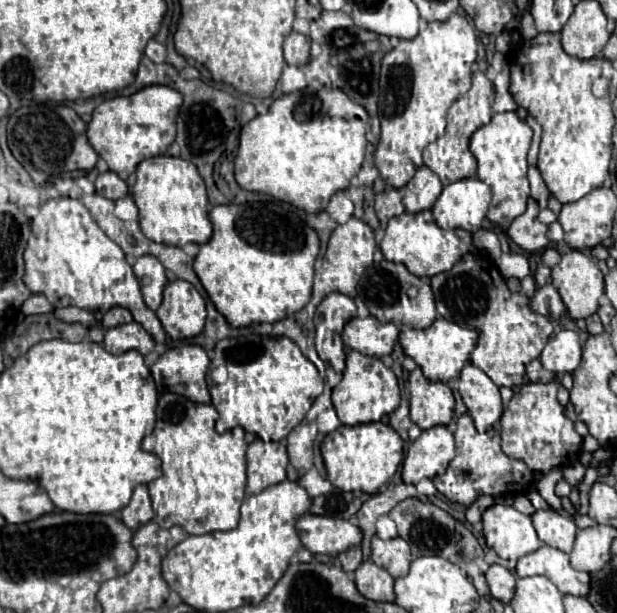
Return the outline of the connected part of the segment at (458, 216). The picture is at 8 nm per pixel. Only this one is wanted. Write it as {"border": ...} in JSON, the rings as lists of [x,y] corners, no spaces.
{"border":[[[465,178],[443,188],[431,208],[441,228],[463,228],[477,232],[491,204],[491,188],[479,178]]]}

